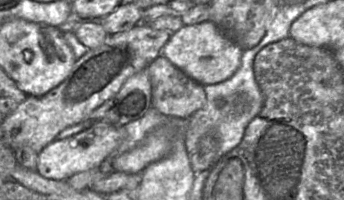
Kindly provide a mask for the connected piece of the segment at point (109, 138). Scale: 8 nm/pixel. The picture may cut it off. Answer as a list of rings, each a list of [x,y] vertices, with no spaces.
[[[96,123],[83,132],[47,145],[39,153],[37,172],[44,178],[64,181],[75,174],[98,168],[112,158],[124,138],[124,126]]]

